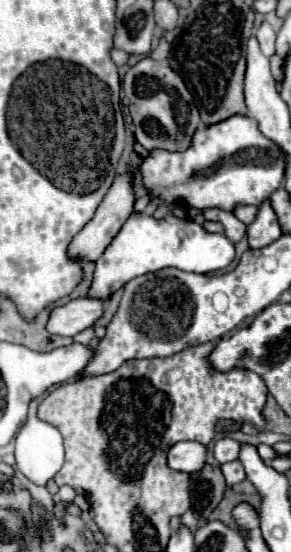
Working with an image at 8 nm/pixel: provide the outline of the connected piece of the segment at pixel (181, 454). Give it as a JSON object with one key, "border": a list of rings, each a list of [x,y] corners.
{"border":[[[177,442],[167,452],[167,466],[175,472],[195,472],[205,464],[207,448],[199,442]]]}

